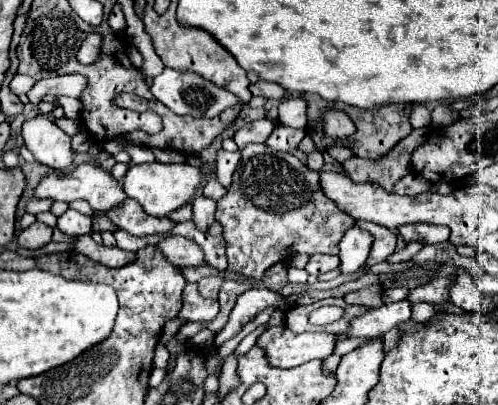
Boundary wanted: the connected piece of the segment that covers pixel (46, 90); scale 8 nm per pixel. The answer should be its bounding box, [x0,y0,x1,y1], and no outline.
[27,75,85,107]

